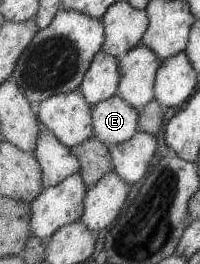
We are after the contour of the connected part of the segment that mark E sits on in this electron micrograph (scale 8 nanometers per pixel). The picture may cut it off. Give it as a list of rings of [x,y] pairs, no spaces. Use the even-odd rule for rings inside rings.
[[[113,96],[92,109],[94,135],[109,147],[128,142],[140,131],[140,113],[126,99]]]

